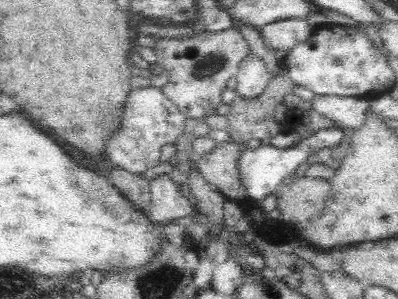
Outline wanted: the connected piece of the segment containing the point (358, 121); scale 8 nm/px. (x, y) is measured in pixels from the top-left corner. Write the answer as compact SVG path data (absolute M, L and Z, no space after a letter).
M315 96L311 99L312 109L319 112L341 129L357 130L365 121L365 111L370 109L369 100L361 97L339 97L339 96Z

